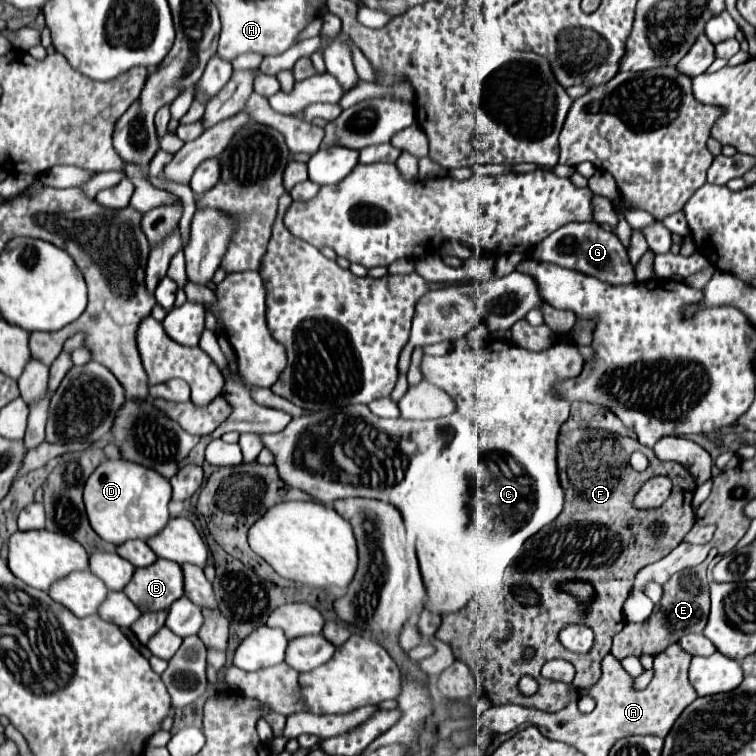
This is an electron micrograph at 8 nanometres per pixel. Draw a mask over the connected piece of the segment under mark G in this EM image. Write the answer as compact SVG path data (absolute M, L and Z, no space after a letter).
M579 222L579 224L565 224L547 240L537 244L537 250L533 250L533 258L543 262L553 262L563 268L571 268L589 276L595 276L609 284L629 284L631 282L631 262L627 248L621 244L617 234L603 230L597 222Z

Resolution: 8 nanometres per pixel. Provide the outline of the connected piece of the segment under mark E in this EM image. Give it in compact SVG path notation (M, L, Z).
M713 548L709 558L689 570L683 570L675 574L665 586L663 586L663 598L655 606L651 618L645 624L625 624L625 628L615 636L611 654L615 654L617 660L623 660L627 656L641 658L643 654L657 656L663 652L667 646L679 642L685 634L701 634L703 628L707 626L707 616L709 616L709 580L707 580L707 566L715 558L717 550Z

